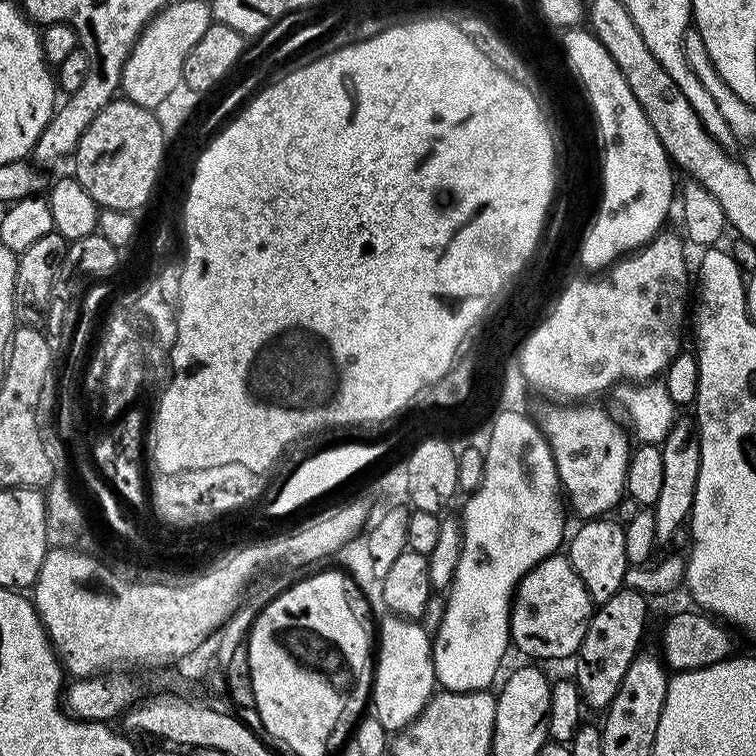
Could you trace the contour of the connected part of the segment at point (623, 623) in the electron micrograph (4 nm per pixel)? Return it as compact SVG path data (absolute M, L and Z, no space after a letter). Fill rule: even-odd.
M623 587L614 598L610 598L605 604L599 605L593 611L592 617L586 626L586 638L582 638L582 646L578 653L581 660L580 673L574 676L575 682L580 687L582 704L585 709L593 708L597 714L603 713L614 702L614 694L618 694L618 686L622 678L626 678L626 670L630 670L630 662L634 662L636 653L641 651L644 640L644 627L648 624L649 597L638 589Z

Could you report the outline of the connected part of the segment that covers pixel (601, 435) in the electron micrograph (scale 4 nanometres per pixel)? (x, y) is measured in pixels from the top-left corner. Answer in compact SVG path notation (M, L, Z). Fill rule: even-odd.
M552 402L547 406L538 416L538 425L548 439L571 511L573 508L580 518L600 518L611 513L625 499L628 461L634 451L633 445L628 445L630 436L625 425L616 424L615 418L596 402Z

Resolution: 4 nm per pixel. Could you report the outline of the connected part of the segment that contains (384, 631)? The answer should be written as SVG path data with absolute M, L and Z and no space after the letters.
M391 614L385 615L385 620L381 622L380 624L380 644L378 640L378 647L375 649L374 652L374 675L372 677L372 690L370 693L370 699L372 699L372 708L371 711L376 716L378 722L382 724L382 726L385 728L386 732L388 734L395 734L400 731L401 728L405 728L406 725L408 725L410 722L414 722L414 718L418 718L418 714L422 714L422 710L425 708L425 706L428 704L429 698L434 695L434 693L437 691L438 685L436 682L436 671L434 670L434 662L432 661L432 636L430 635L429 629L425 627L423 623L417 622L415 620L405 620L403 616L393 616Z

